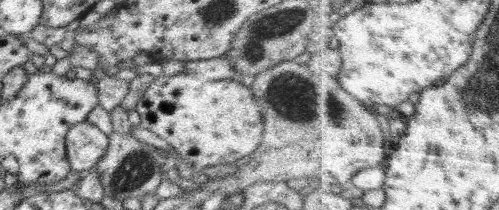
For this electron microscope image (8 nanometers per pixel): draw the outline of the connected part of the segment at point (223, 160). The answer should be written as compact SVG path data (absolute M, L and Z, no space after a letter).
M161 74L159 77L155 77L155 81L147 87L147 91L143 93L143 97L135 105L135 110L140 115L140 126L153 131L156 136L165 140L172 148L179 154L180 158L190 165L194 165L197 170L207 166L220 167L224 164L235 164L237 160L250 156L258 149L262 143L264 125L261 113L259 113L258 107L255 105L253 93L251 93L250 87L239 83L237 79L223 79L220 81L206 81L197 78L195 75L176 74L173 76Z

